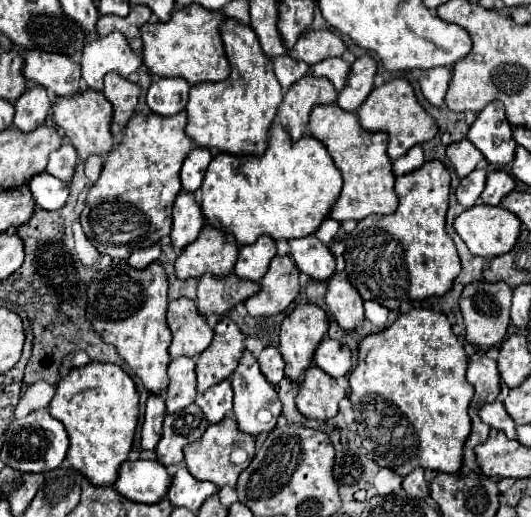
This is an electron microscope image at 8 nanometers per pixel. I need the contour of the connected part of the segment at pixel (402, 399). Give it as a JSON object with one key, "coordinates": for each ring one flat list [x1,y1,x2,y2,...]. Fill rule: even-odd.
{"coordinates":[[430,309,402,313,388,329,366,335,358,345,358,365,350,373,350,401,358,435,378,465,398,475,408,473,402,487,410,497,426,499,430,495,424,469,458,473,462,467,462,445,470,435,468,403,474,395,472,385,464,377,466,367,464,347,452,333,446,315],[394,387,402,389,394,393],[364,401,372,403,364,405]]}

